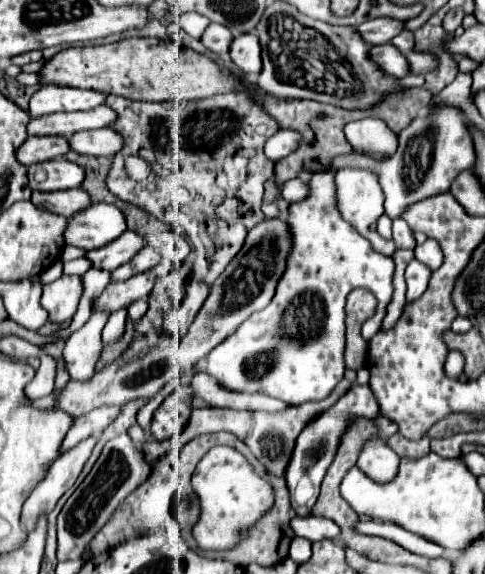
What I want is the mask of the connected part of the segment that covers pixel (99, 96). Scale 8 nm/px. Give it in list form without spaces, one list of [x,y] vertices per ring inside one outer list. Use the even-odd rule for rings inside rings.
[[[44,85],[30,99],[30,117],[44,117],[56,111],[86,111],[104,105],[108,93],[64,85]]]

